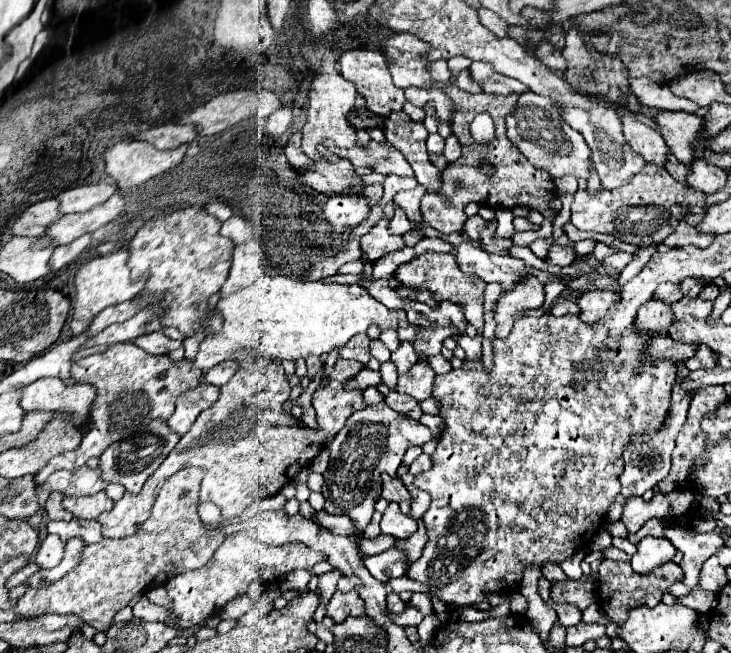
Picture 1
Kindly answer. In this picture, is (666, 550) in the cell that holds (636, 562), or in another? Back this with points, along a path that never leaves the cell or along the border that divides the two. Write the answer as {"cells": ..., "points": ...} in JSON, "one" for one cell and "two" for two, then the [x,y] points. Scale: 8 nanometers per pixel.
{"cells":"one","points":[[651,558]]}

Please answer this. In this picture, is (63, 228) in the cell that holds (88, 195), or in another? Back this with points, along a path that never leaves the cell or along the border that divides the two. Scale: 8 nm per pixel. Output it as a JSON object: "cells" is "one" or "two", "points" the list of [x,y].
{"cells":"two","points":[[62,215],[68,213],[87,212],[87,210],[91,210],[93,206],[103,204],[103,202],[106,202],[114,194]]}

